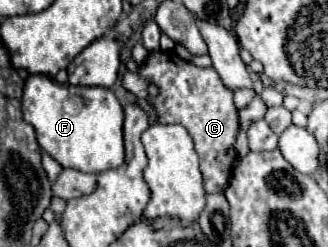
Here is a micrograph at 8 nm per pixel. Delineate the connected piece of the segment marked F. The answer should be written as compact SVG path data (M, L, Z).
M30 75L24 85L22 115L34 127L40 147L62 167L102 173L122 165L124 111L110 89L58 83L46 75Z

